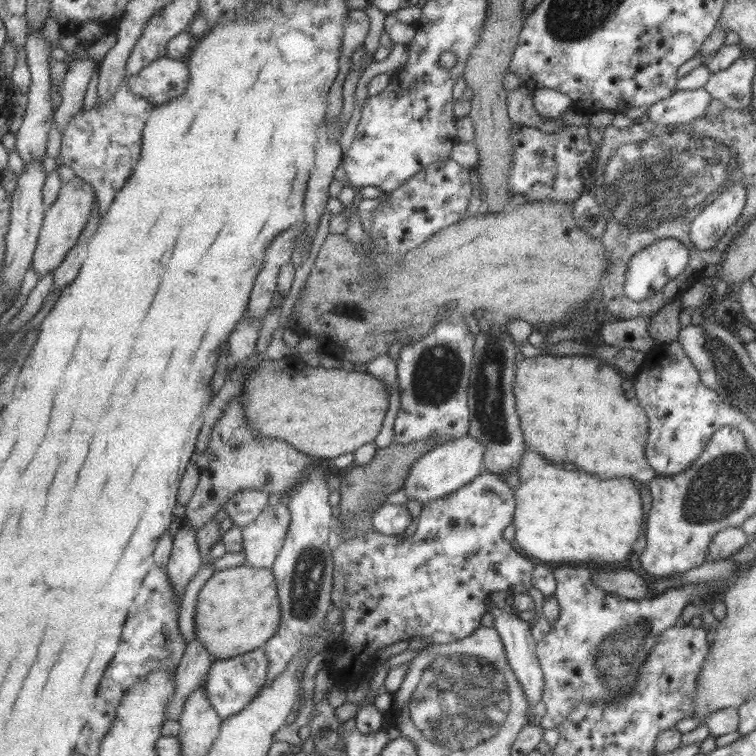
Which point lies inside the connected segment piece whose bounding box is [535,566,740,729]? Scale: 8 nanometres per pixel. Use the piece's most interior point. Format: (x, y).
(593, 652)

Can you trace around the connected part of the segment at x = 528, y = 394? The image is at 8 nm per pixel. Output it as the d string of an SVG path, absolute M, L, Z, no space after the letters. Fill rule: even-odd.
M544 354L543 356L533 356L533 358L524 358L521 361L515 362L515 380L513 380L513 386L511 386L511 393L515 397L515 409L519 420L521 420L521 433L524 440L524 444L527 448L531 446L532 451L538 453L542 458L547 460L553 460L553 462L547 462L551 464L561 465L561 463L570 463L575 465L577 469L589 474L595 474L599 478L625 478L631 479L639 483L649 483L657 474L653 471L653 468L649 467L647 460L644 456L644 443L648 436L647 416L645 411L639 405L637 401L634 388L632 385L631 377L626 377L621 374L612 365L607 365L593 357L588 355L566 355L563 357L557 357L556 355Z

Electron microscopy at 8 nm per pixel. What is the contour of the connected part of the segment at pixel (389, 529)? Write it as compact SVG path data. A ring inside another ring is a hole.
M385 502L371 512L373 530L389 536L398 535L411 524L411 514L405 504Z

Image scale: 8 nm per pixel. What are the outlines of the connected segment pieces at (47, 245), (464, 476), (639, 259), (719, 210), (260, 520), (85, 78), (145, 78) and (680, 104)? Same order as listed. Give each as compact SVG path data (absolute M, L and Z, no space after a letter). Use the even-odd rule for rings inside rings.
M74 176L71 181L60 185L56 199L49 207L46 207L36 247L32 254L32 269L37 278L49 271L53 272L53 269L57 268L57 265L65 258L67 251L76 243L81 230L87 224L95 200L96 196L91 185L79 177Z
M469 435L434 446L409 468L404 484L401 486L401 489L405 491L407 501L414 499L423 504L443 498L462 488L484 471L482 468L484 453L484 445Z
M662 238L645 246L629 259L624 274L624 292L627 298L640 301L659 292L665 283L675 278L688 262L687 247L674 238Z
M734 180L689 223L689 239L699 250L713 248L715 243L741 215L746 199L743 184Z
M267 505L259 515L242 528L243 565L272 568L289 528L287 505Z
M72 60L65 72L63 84L61 84L61 104L54 110L53 122L56 123L58 132L62 134L67 121L80 110L83 104L83 96L93 74L93 68L98 66L93 60Z
M159 57L145 67L137 76L128 79L127 89L153 105L179 96L190 82L184 59Z
M703 87L695 90L676 90L669 98L650 104L646 112L647 122L669 127L676 123L684 125L699 118L707 110L711 99L711 95Z

